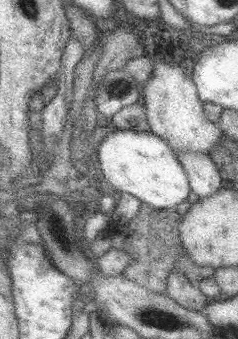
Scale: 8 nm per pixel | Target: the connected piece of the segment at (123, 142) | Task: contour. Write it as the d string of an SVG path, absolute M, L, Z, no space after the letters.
M114 131L95 143L101 173L119 193L131 193L154 209L175 209L192 192L189 178L172 147L153 132Z

